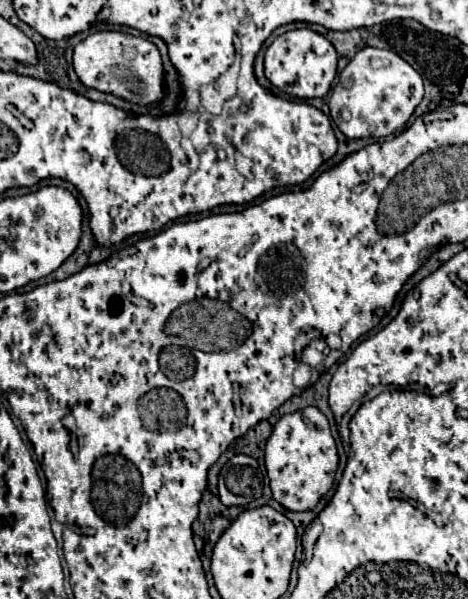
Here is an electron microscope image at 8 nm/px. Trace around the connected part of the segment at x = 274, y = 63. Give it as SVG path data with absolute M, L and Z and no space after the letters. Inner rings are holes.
M307 28L282 33L264 57L264 73L274 87L292 97L324 97L336 77L334 45L325 36Z

